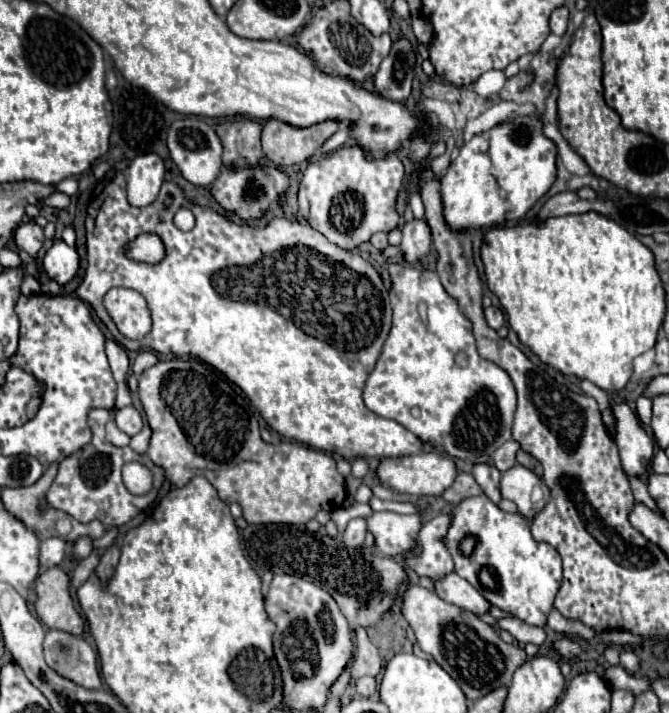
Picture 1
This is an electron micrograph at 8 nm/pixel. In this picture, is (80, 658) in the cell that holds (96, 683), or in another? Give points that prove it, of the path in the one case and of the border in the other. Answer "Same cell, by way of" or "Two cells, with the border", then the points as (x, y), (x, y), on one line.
Same cell, by way of (88, 671)

